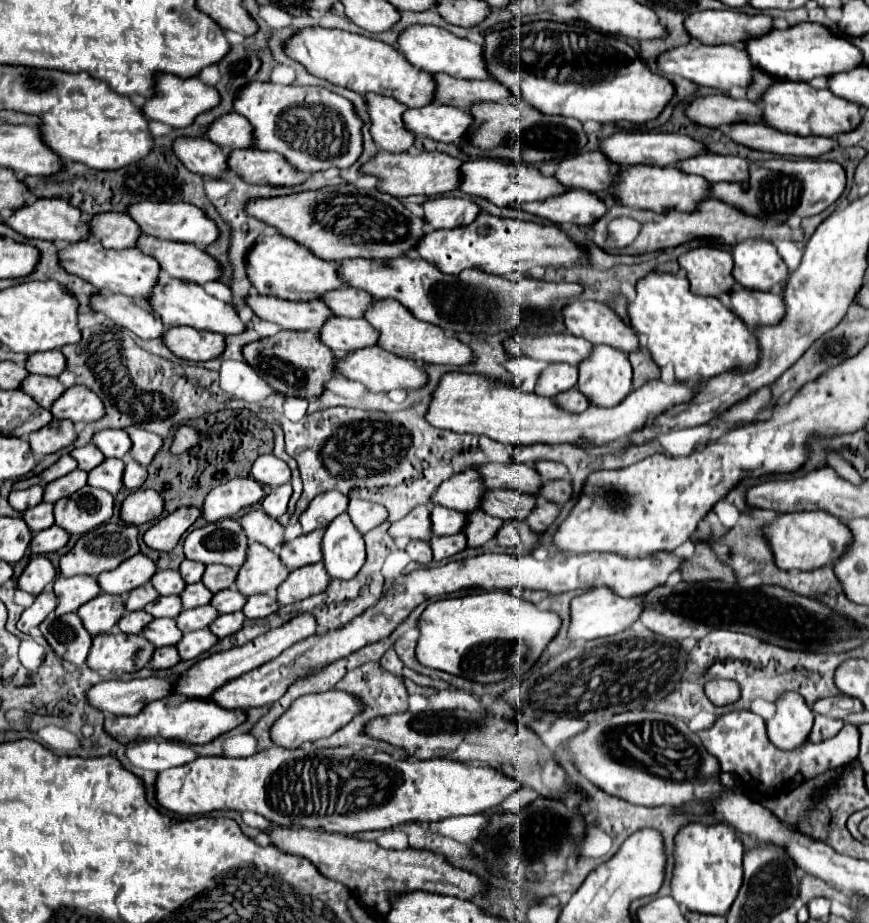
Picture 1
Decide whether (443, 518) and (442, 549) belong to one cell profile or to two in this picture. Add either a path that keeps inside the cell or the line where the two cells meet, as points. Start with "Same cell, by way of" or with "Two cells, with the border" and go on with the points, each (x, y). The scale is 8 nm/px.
Two cells, with the border (432, 536), (444, 537), (456, 535), (460, 532), (463, 532)

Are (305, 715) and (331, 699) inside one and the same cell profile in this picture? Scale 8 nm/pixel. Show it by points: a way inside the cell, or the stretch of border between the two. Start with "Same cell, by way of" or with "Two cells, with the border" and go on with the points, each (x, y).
Same cell, by way of (323, 717)

